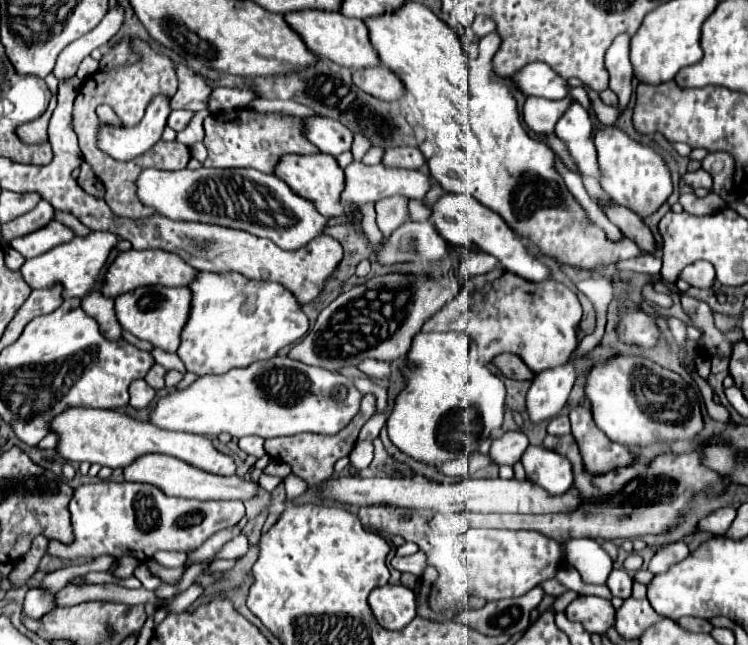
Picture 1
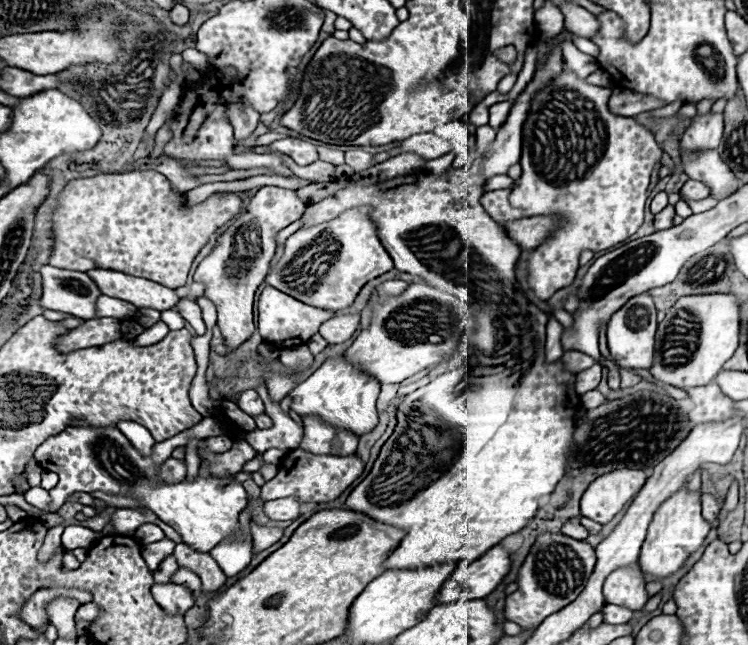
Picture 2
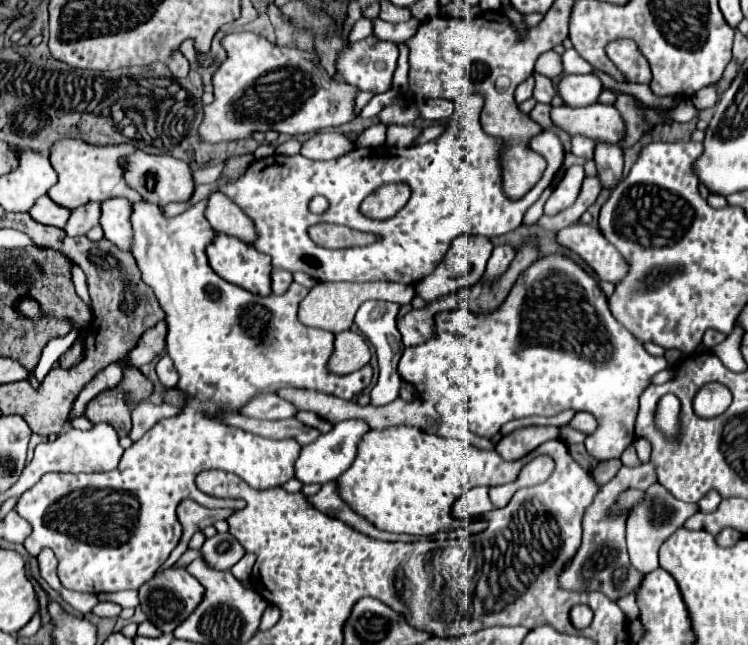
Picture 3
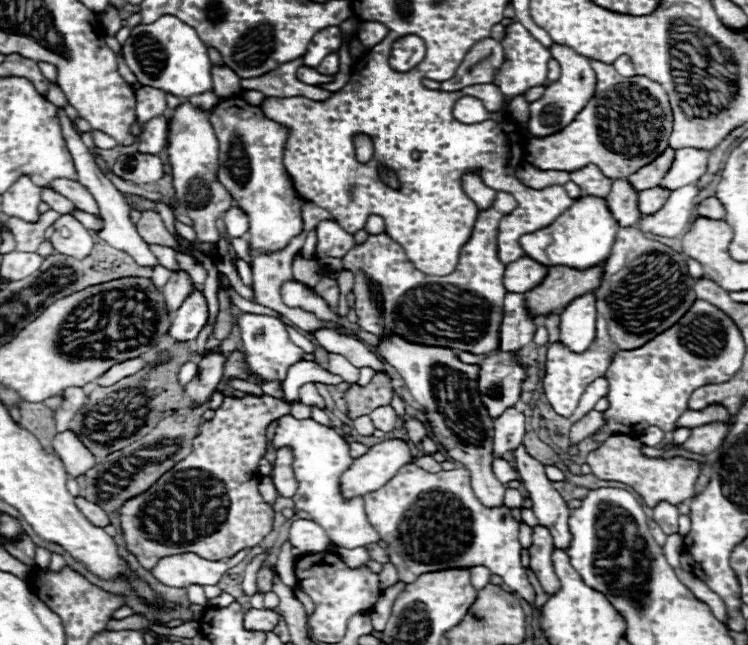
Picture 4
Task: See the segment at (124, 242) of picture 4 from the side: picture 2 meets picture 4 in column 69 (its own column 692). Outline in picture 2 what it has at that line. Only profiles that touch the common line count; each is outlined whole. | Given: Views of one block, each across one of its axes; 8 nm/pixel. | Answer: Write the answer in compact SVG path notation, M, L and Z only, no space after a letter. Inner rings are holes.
M722 112L712 114L696 114L682 134L682 146L686 150L706 150L706 148L718 148L720 138L722 138Z

